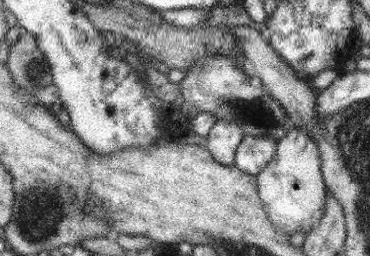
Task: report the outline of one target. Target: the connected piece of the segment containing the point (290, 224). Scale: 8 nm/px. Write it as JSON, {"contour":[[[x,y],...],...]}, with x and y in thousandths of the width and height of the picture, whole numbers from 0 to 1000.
{"contour":[[[786,500],[776,531],[749,551],[743,609],[689,695],[714,820],[749,902],[773,906],[781,922],[816,902],[827,922],[865,863],[889,750],[870,691],[857,559],[835,523],[824,523],[824,508]]]}

